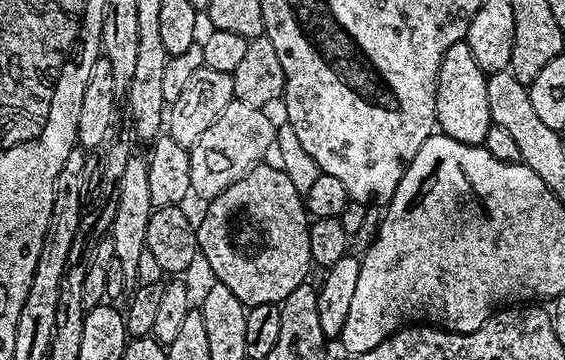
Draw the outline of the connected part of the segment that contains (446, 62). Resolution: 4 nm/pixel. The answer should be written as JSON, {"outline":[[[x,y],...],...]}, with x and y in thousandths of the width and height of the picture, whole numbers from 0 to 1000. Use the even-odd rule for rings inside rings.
{"outline":[[[823,117],[793,128],[782,156],[772,250],[772,344],[781,375],[798,378],[816,400],[858,403],[871,342],[864,306],[862,203],[835,161],[835,139]]]}

